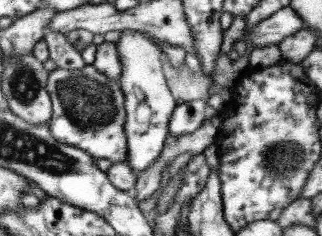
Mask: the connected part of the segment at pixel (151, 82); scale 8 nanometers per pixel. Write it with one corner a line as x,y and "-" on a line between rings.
130,29
122,32
117,44
122,60
120,84
126,96
129,164
135,172
140,173
149,168
161,156
167,137
171,133
171,117
179,104
167,87
167,77
164,73
167,59
157,44
148,40
143,35
143,31

